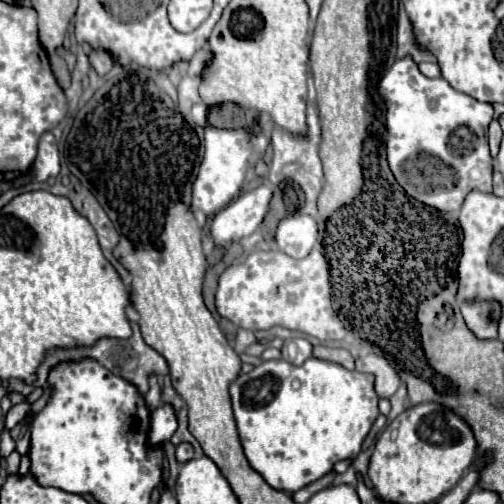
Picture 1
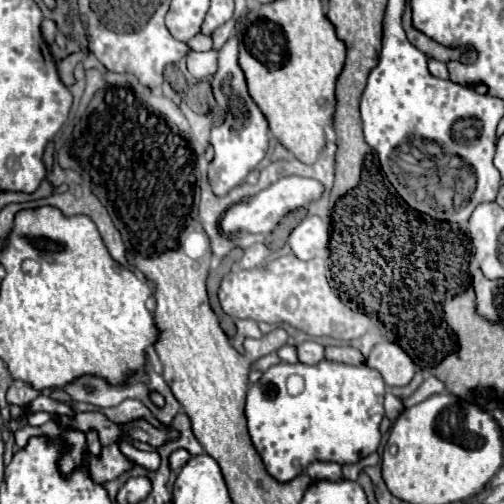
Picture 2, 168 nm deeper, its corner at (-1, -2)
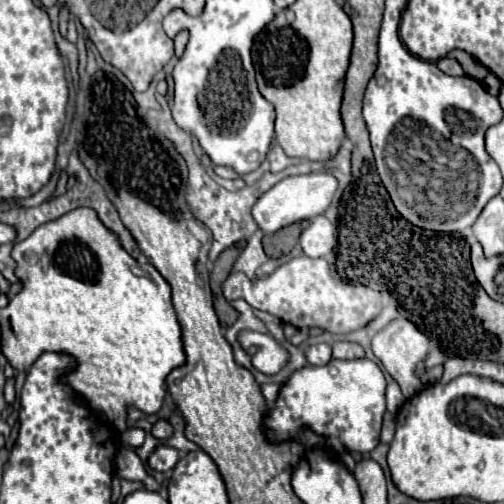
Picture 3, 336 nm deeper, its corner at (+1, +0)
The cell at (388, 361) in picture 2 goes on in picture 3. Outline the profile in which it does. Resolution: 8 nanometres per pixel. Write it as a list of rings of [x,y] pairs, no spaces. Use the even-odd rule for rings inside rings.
[[[394,319],[372,339],[372,351],[382,361],[384,369],[392,375],[392,379],[400,385],[404,397],[414,397],[422,391],[424,385],[416,375],[416,367],[424,361],[428,353],[428,337],[422,331],[418,331],[414,323],[410,323],[408,319]]]

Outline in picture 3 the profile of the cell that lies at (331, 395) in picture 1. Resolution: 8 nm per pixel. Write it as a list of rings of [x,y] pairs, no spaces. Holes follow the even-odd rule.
[[[332,359],[330,363],[322,367],[306,365],[290,375],[290,383],[284,383],[280,387],[280,393],[272,407],[268,407],[268,413],[262,419],[266,439],[270,443],[284,443],[284,441],[296,441],[300,439],[302,429],[310,429],[316,435],[326,437],[326,445],[332,453],[340,455],[346,451],[356,451],[362,455],[368,455],[378,443],[380,443],[380,427],[382,427],[382,415],[386,411],[386,379],[380,367],[370,359],[352,359],[352,361],[338,361]]]

